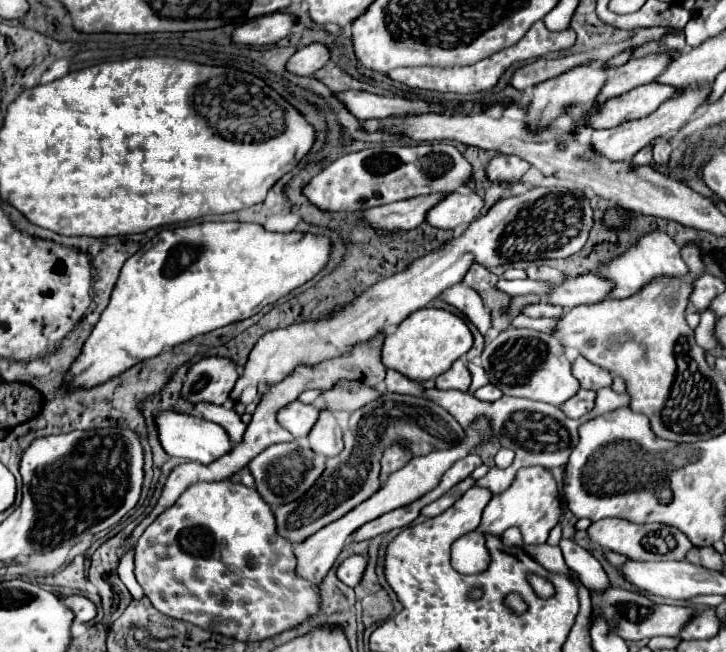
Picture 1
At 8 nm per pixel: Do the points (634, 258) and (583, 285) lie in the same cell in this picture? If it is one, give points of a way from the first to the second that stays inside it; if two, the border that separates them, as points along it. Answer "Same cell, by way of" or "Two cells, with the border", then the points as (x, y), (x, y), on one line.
Two cells, with the border (593, 272), (595, 275), (607, 277), (615, 282), (613, 292), (609, 295), (609, 297)

